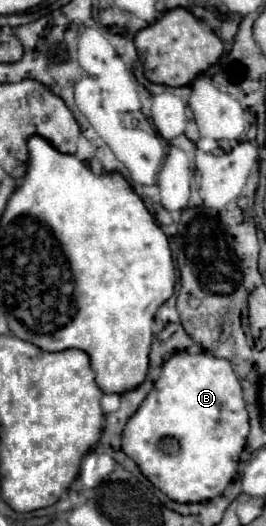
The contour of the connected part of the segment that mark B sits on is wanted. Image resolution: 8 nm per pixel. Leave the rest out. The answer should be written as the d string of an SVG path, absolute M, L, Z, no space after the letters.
M180 351L180 353L174 353L164 365L162 365L162 373L158 377L158 381L154 383L154 389L148 393L148 397L142 401L142 405L138 407L138 411L128 419L124 431L122 431L122 451L136 461L136 465L140 467L142 475L154 485L158 487L164 495L168 495L172 501L178 501L178 503L200 503L200 501L208 501L208 499L214 499L218 495L224 493L226 485L232 481L232 477L236 475L236 469L238 469L238 461L240 461L240 453L244 451L244 443L246 443L246 435L248 435L248 411L246 411L246 405L244 405L244 399L242 399L242 387L240 387L240 381L236 377L236 373L232 371L232 365L230 361L226 359L218 359L214 357L212 353L188 353L188 351Z

